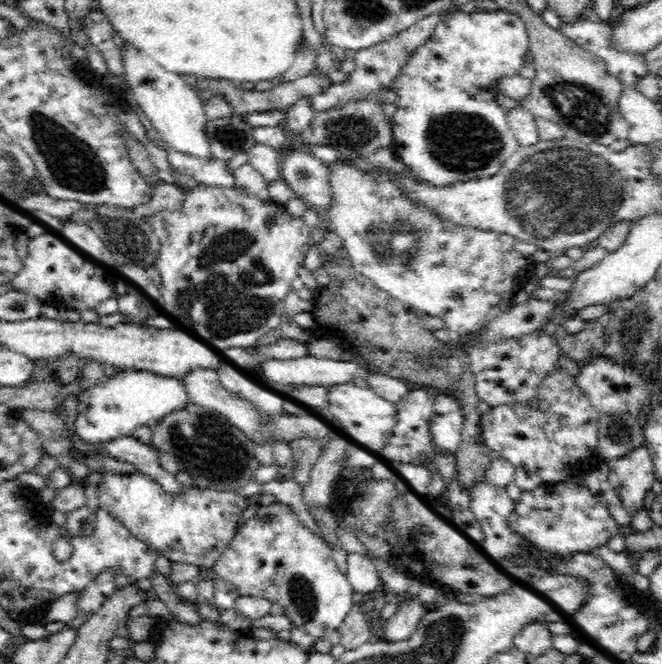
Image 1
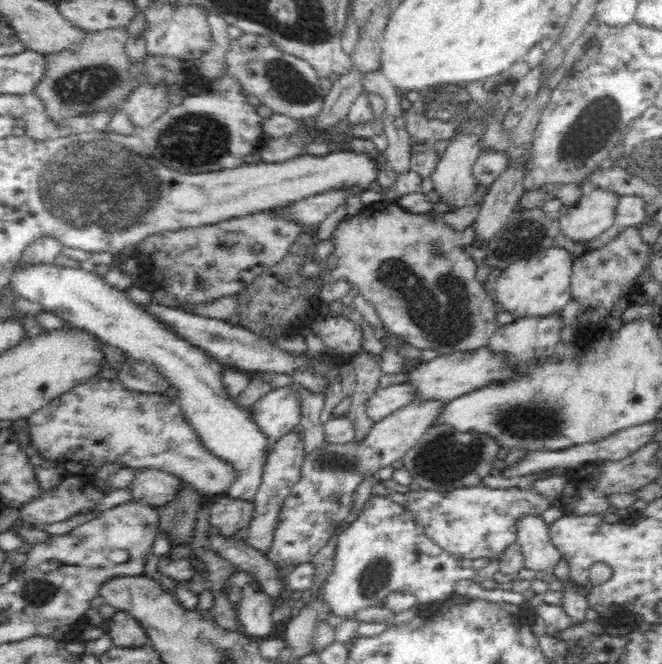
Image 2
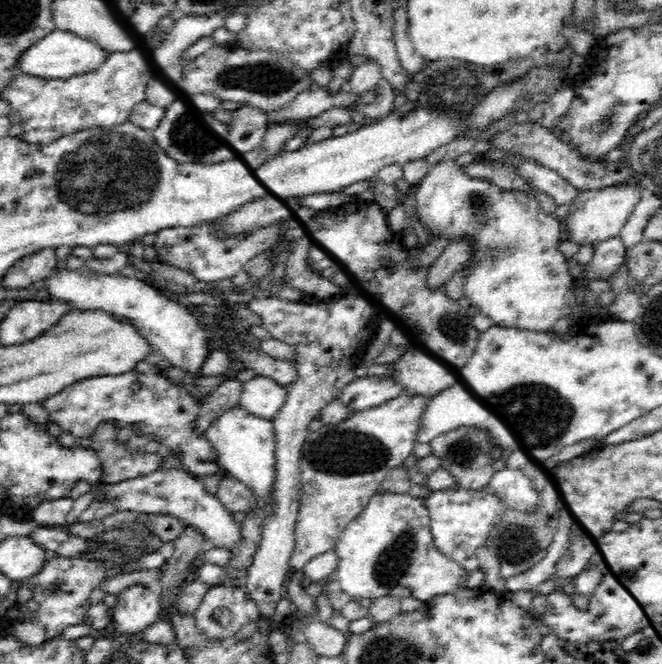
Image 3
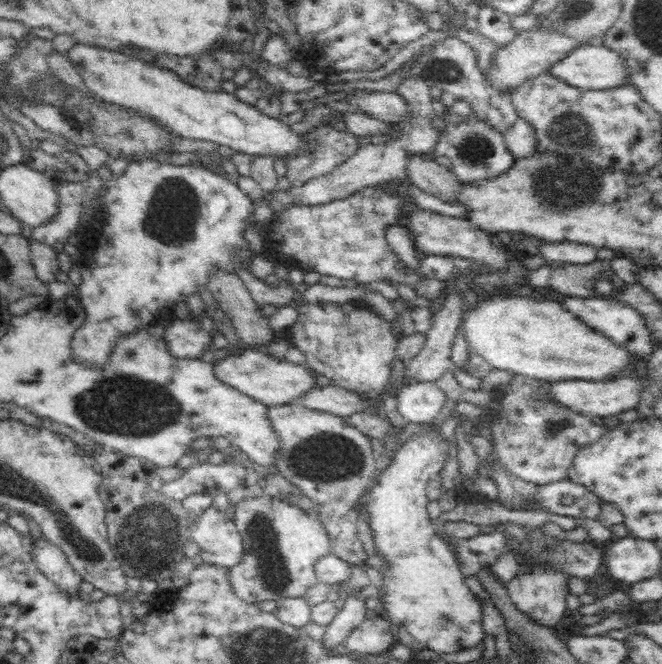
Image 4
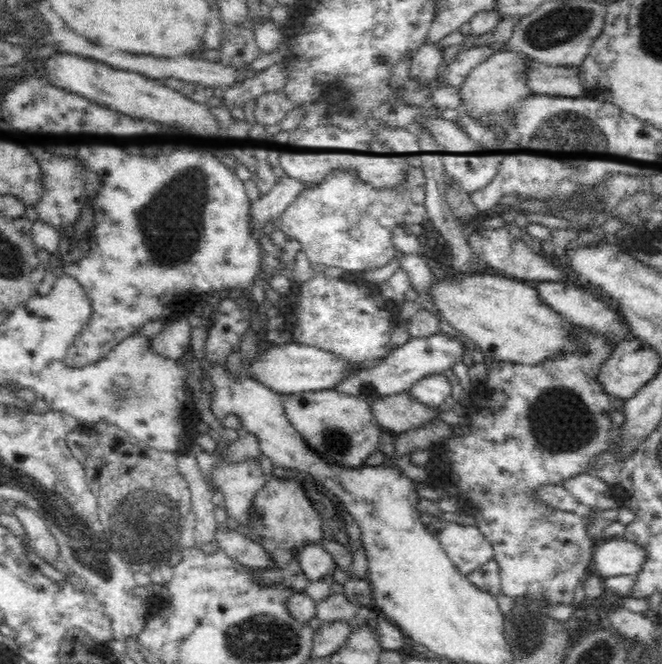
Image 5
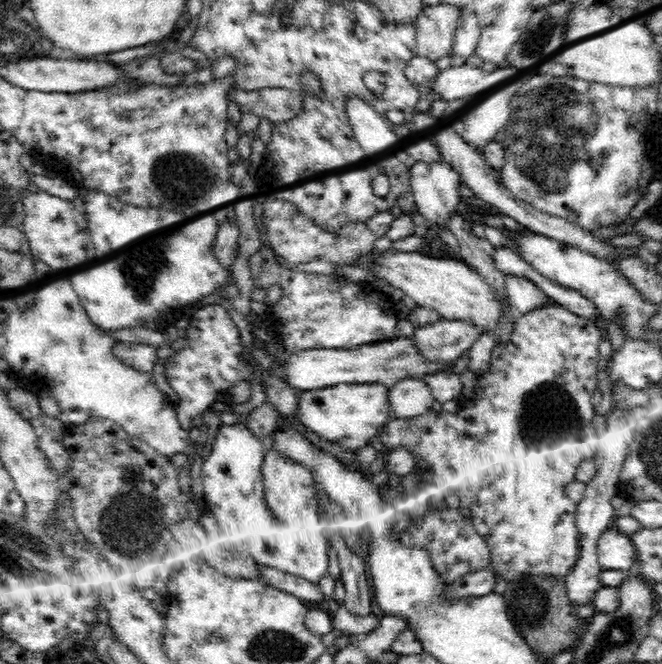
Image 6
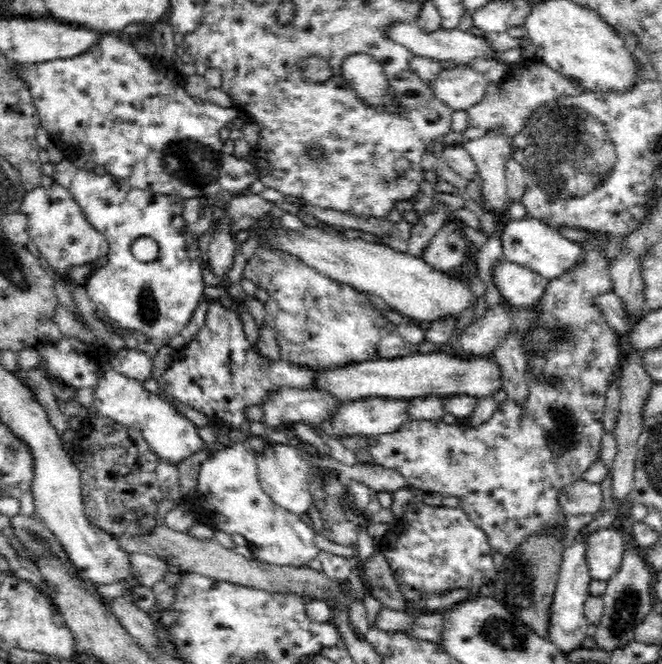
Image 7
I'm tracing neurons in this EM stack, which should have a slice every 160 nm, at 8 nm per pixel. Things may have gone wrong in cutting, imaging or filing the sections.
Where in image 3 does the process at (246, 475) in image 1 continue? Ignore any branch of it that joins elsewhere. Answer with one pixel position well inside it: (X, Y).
(463, 452)

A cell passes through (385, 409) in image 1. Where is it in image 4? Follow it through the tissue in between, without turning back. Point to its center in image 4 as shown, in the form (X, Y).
(422, 403)

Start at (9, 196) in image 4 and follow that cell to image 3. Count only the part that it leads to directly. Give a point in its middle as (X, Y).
(595, 215)

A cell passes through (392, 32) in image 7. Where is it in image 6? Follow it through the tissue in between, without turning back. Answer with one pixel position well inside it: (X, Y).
(457, 82)

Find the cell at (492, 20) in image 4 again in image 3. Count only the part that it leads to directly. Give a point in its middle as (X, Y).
(102, 98)

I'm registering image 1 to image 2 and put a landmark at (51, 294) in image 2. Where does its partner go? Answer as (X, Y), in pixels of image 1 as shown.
(605, 293)

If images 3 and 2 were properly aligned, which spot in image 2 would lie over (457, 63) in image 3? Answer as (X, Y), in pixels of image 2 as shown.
(451, 80)

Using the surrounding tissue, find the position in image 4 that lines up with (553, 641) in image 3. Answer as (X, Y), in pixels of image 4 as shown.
(113, 645)

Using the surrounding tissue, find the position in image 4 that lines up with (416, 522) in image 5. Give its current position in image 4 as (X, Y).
(416, 528)

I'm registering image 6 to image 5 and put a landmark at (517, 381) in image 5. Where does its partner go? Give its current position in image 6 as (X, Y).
(507, 380)

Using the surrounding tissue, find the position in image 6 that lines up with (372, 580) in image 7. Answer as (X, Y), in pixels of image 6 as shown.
(372, 588)

